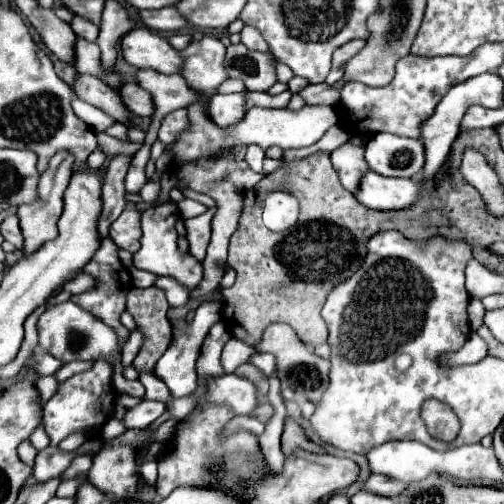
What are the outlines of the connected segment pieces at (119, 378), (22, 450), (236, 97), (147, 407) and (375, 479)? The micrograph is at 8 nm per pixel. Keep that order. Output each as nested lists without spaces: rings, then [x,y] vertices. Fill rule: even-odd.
[[[117,356],[117,358],[113,358],[113,360],[115,360],[113,378],[111,378],[111,380],[113,380],[113,386],[115,386],[119,392],[127,392],[129,396],[143,400],[143,398],[145,398],[145,388],[143,388],[143,384],[141,384],[139,380],[125,380],[123,374],[121,374],[121,366],[119,366],[121,358]]]
[[[23,440],[23,442],[19,444],[19,458],[21,458],[25,464],[33,466],[33,460],[35,460],[35,456],[37,456],[37,450],[33,448],[31,440]]]
[[[245,90],[237,94],[217,94],[209,100],[209,116],[219,126],[229,126],[245,118]]]
[[[143,400],[135,408],[129,408],[123,416],[125,428],[147,428],[155,418],[159,418],[165,411],[163,402]]]
[[[371,474],[367,480],[365,480],[365,490],[373,492],[373,494],[379,494],[379,496],[397,496],[399,492],[403,492],[407,484],[401,484],[397,480],[391,480],[387,476],[381,476],[381,474]]]

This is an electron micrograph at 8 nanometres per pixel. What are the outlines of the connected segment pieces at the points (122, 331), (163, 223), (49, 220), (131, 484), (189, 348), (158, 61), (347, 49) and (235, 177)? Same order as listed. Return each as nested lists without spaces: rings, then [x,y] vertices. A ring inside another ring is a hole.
[[[103,238],[101,240],[101,248],[95,252],[95,256],[87,262],[87,266],[83,268],[85,274],[91,274],[95,278],[95,286],[89,288],[83,294],[75,294],[71,296],[71,302],[75,302],[77,306],[81,306],[83,310],[91,312],[95,318],[99,318],[101,322],[105,322],[109,328],[115,330],[117,340],[119,340],[119,348],[123,348],[123,344],[129,338],[129,330],[121,324],[121,314],[126,310],[126,296],[127,292],[131,290],[131,276],[129,272],[123,268],[121,260],[119,260],[119,252],[117,246],[111,238]]]
[[[175,202],[149,206],[141,216],[143,236],[141,236],[141,248],[133,256],[133,264],[139,270],[161,274],[161,276],[173,276],[175,280],[179,280],[185,286],[195,286],[195,282],[199,282],[203,276],[203,268],[201,268],[201,264],[195,262],[195,258],[191,254],[179,252],[179,248],[177,248],[179,236],[175,230],[177,220],[181,220],[181,214],[179,214],[179,208]]]
[[[69,150],[57,152],[53,156],[53,160],[49,160],[49,168],[41,174],[39,188],[37,188],[37,192],[39,192],[37,202],[19,206],[17,216],[19,216],[21,232],[23,232],[23,238],[25,238],[25,246],[23,246],[25,254],[37,250],[43,242],[53,240],[57,236],[57,220],[59,220],[61,210],[63,210],[63,192],[65,192],[65,188],[69,184],[69,178],[71,178],[71,166],[73,166],[73,154]]]
[[[103,446],[93,458],[87,480],[105,494],[131,500],[137,490],[135,446]]]
[[[219,301],[206,302],[196,309],[193,320],[185,320],[185,318],[177,318],[171,320],[171,328],[173,328],[173,340],[167,348],[167,352],[159,358],[157,366],[155,366],[155,374],[167,384],[171,396],[181,398],[191,394],[197,388],[197,376],[195,376],[195,360],[199,356],[202,343],[213,324],[221,321],[223,303]]]
[[[135,28],[121,40],[123,56],[135,68],[153,68],[161,74],[181,74],[181,54],[167,38],[149,28]]]
[[[351,40],[351,42],[343,44],[341,48],[337,48],[335,54],[333,54],[333,68],[331,68],[331,72],[329,72],[329,76],[327,76],[325,82],[327,82],[327,84],[333,84],[333,82],[341,80],[341,76],[343,76],[343,72],[345,72],[345,64],[347,64],[363,46],[365,46],[363,40]]]
[[[233,170],[227,176],[227,180],[231,180],[237,190],[251,190],[261,178],[263,178],[263,174],[257,174],[253,170]]]

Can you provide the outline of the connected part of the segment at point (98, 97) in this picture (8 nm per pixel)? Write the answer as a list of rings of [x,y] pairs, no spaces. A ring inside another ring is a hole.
[[[75,74],[75,82],[73,82],[71,88],[81,100],[105,110],[117,122],[127,122],[129,120],[129,110],[123,106],[119,94],[115,90],[111,90],[109,86],[105,86],[97,76]]]

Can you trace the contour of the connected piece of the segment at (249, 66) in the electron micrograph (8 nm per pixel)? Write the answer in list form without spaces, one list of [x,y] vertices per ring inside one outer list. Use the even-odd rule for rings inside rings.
[[[245,44],[227,48],[225,68],[231,78],[241,78],[247,90],[265,92],[277,82],[275,58],[269,52],[253,52]]]

